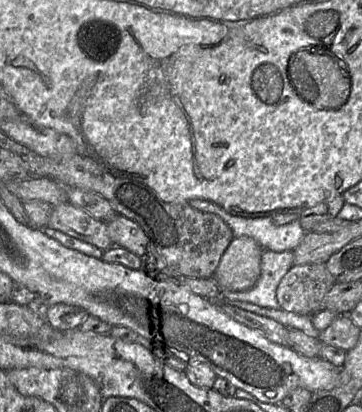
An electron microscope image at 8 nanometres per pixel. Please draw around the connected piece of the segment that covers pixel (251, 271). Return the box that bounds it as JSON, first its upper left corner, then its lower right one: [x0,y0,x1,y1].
[214,237,262,291]

